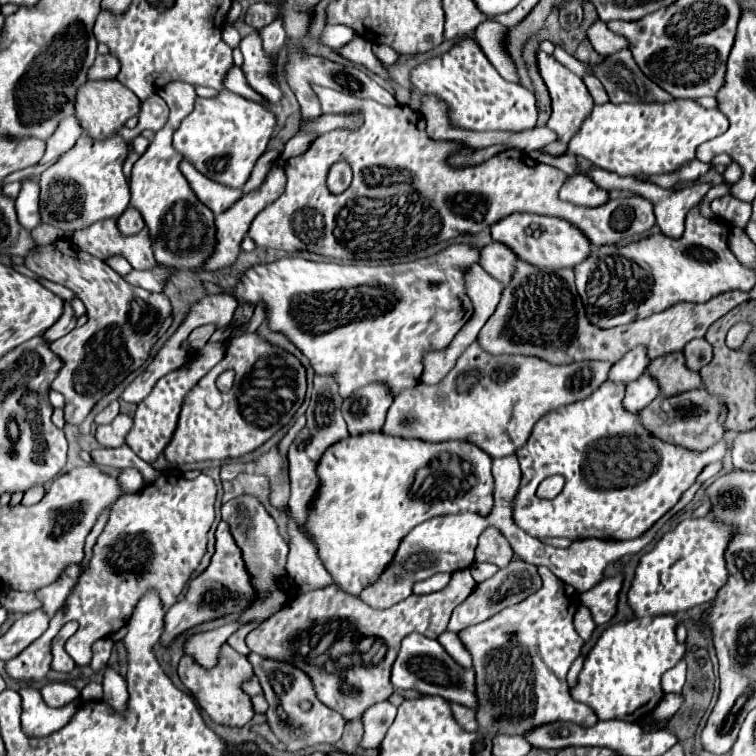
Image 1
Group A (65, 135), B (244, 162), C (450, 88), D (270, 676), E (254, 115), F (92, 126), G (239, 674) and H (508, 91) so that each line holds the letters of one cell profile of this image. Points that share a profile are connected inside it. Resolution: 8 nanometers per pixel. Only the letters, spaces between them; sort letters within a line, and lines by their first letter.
A
B E
C H
D
F
G

